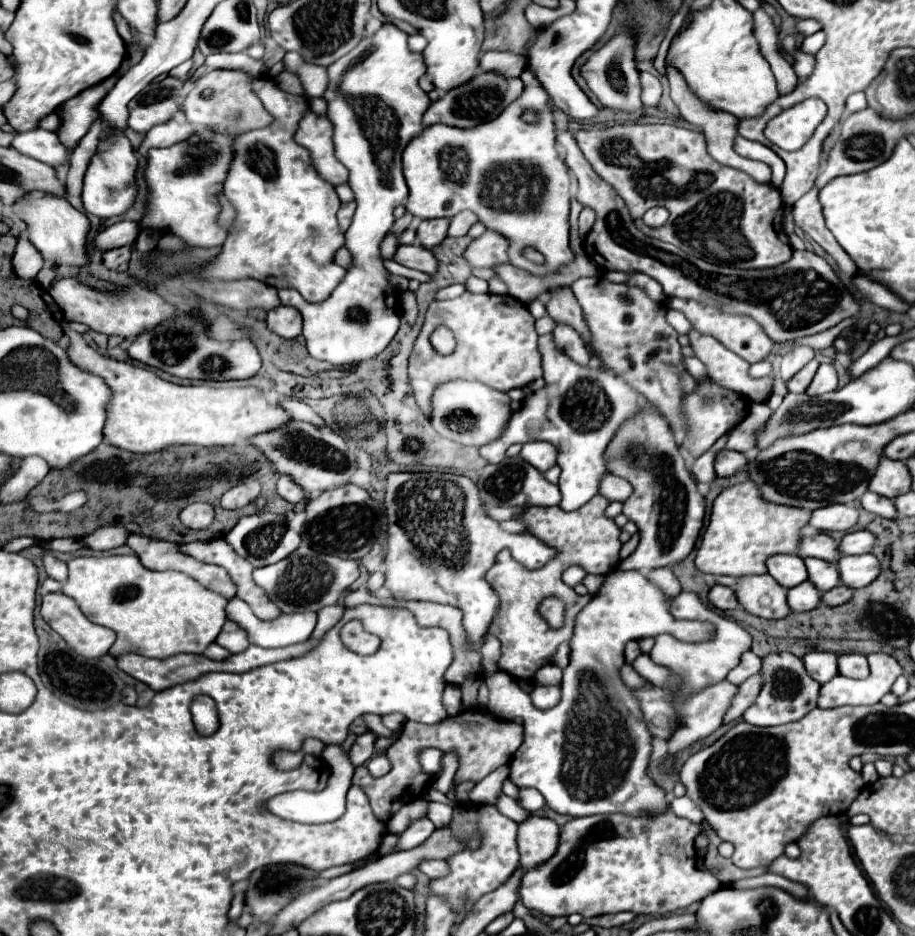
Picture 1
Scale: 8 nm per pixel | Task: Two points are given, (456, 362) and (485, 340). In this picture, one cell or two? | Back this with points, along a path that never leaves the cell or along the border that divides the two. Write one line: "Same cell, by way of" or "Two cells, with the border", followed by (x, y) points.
Same cell, by way of (472, 352)

